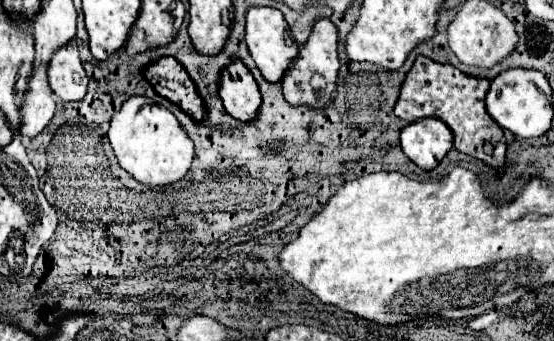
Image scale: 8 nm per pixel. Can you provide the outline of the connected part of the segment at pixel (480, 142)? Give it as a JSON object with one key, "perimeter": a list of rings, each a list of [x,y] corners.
{"perimeter":[[[417,56],[411,70],[403,80],[399,100],[395,104],[395,114],[401,120],[415,122],[427,116],[441,118],[455,136],[455,148],[463,154],[479,158],[495,168],[501,168],[505,162],[505,136],[501,126],[491,120],[485,110],[485,94],[489,88],[487,78],[477,78],[461,72],[453,64],[439,64],[431,58]]]}

